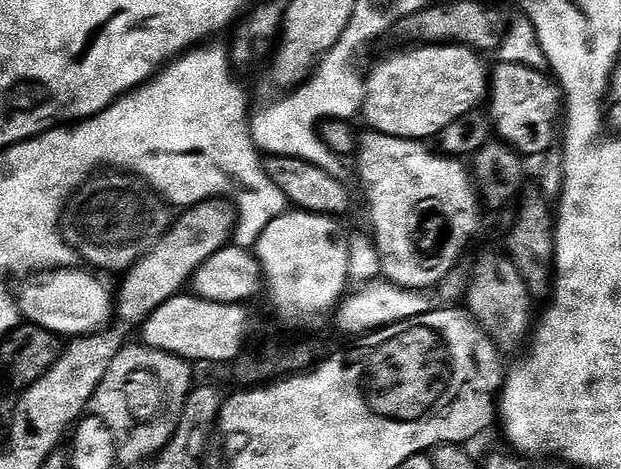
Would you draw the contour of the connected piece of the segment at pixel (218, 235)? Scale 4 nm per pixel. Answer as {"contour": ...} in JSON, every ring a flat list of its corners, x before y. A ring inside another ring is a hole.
{"contour":[[222,200,198,202,179,214,182,215,173,219,164,237,135,266,121,275,122,287,118,294,116,290,116,318,126,326,141,327,150,314,160,308,160,304,187,289,200,264,204,264,208,256,216,256,220,248,231,245,236,221,233,205]]}

